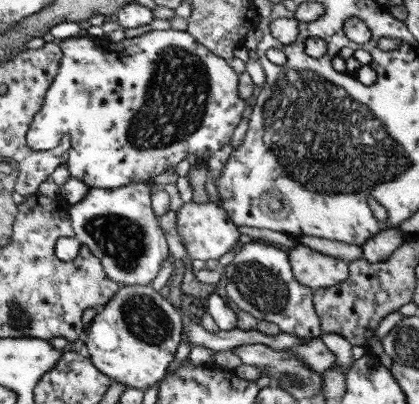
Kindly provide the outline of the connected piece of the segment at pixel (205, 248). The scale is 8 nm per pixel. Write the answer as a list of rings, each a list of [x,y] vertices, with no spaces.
[[[207,201],[205,203],[183,203],[175,212],[177,234],[181,237],[183,247],[188,250],[192,260],[217,260],[223,254],[236,248],[243,238],[232,224],[229,215],[218,204]]]

